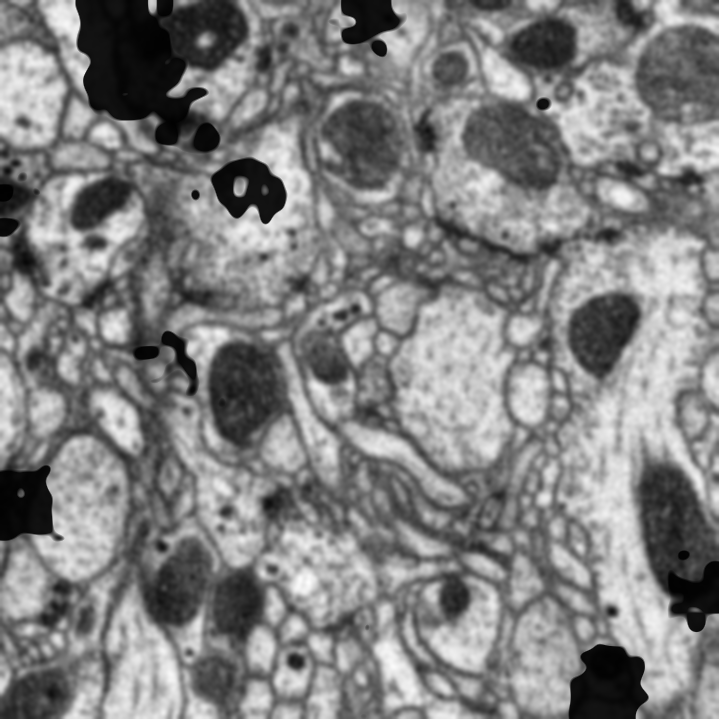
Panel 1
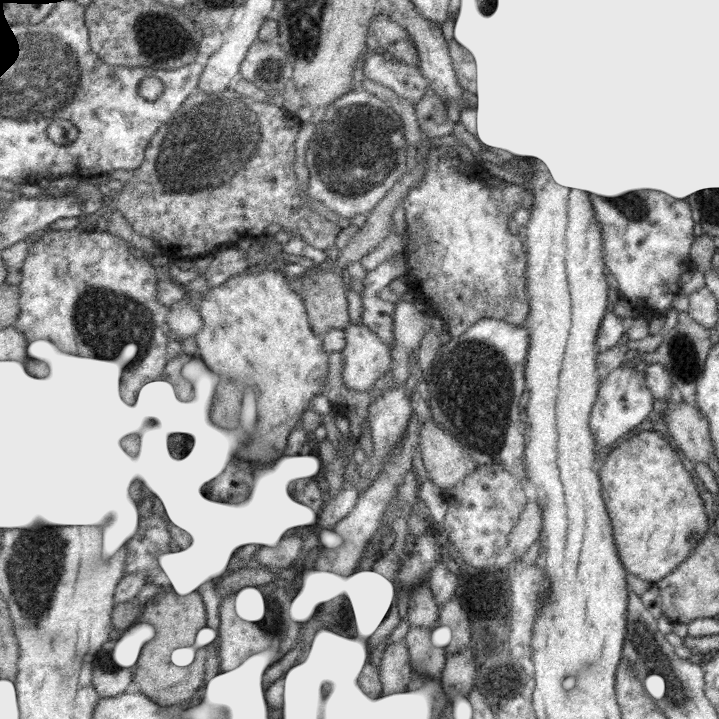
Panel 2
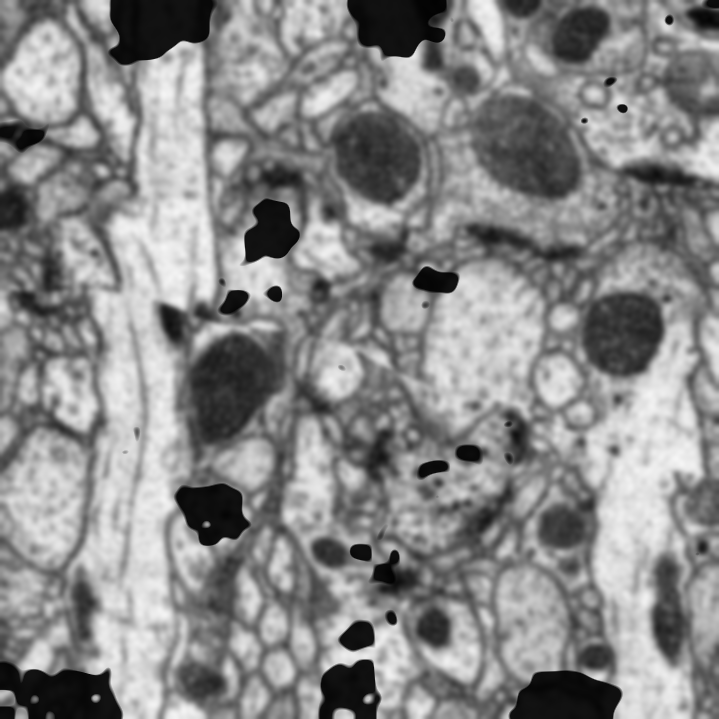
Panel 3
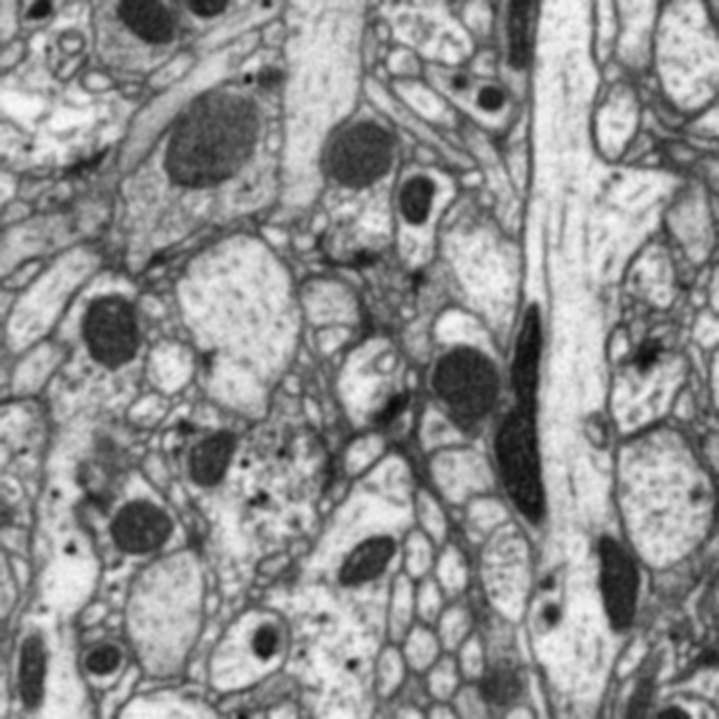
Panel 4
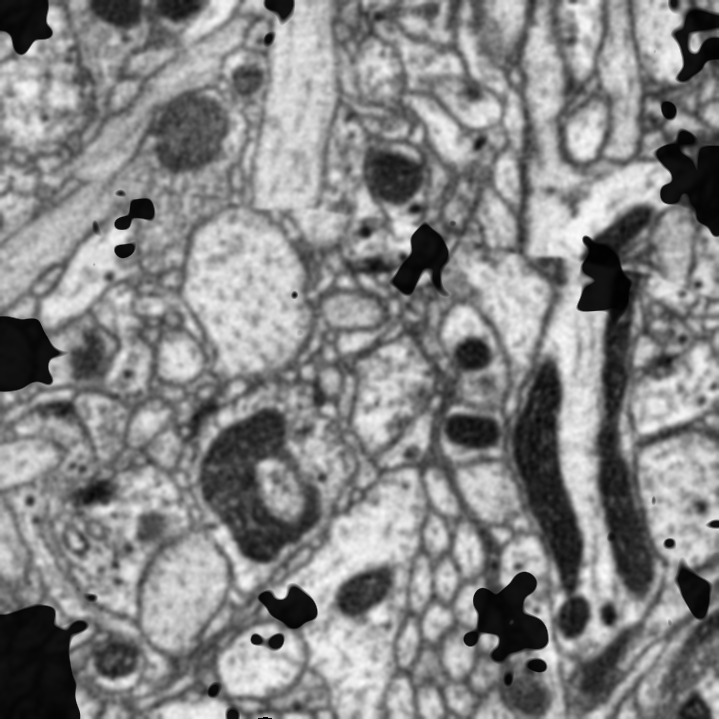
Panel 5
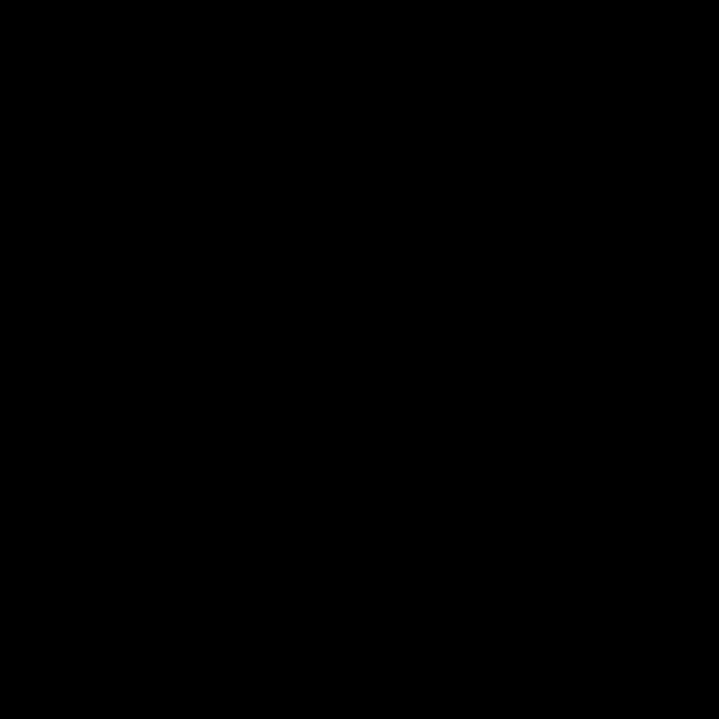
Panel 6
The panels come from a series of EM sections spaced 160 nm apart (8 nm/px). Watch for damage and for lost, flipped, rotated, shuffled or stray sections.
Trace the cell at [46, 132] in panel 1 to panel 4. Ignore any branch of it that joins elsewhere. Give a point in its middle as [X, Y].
[688, 58]

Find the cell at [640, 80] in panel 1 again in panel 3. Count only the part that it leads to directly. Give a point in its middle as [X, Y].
[696, 88]

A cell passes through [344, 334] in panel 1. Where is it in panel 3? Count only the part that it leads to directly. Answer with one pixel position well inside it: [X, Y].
[336, 373]

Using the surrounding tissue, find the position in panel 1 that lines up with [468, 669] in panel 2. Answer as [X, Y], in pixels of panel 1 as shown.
[250, 669]

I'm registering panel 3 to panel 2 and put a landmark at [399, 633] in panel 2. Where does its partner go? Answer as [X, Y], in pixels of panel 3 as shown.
[302, 629]

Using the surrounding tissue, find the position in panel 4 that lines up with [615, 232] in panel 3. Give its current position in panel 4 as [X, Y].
[120, 228]

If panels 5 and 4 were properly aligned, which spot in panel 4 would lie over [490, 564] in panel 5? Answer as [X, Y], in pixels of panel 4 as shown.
[471, 560]

